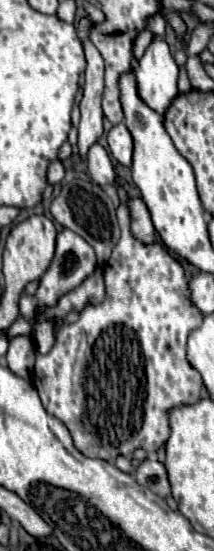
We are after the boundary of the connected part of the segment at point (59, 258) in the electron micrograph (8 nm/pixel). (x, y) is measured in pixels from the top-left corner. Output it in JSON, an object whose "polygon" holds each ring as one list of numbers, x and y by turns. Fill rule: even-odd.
{"polygon":[[64,228,58,234,58,238,56,238,56,254,52,258,50,268,40,278,40,286,38,286,36,294,20,296,20,302,18,302,20,316,24,316,28,322,34,322,38,312,42,312,48,306,54,306,60,296,64,296,66,292,78,288,88,276,92,276,94,270,96,270,96,254,94,254,94,248,82,236,78,236,76,232]]}

